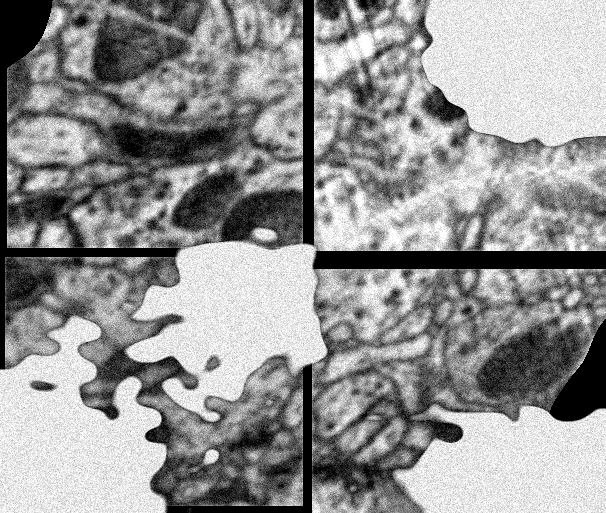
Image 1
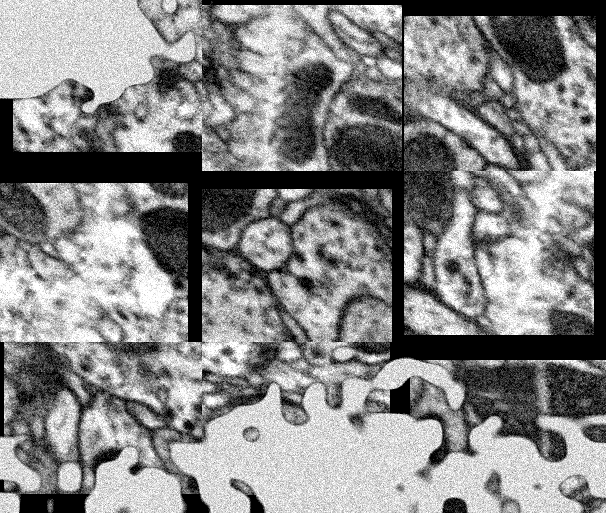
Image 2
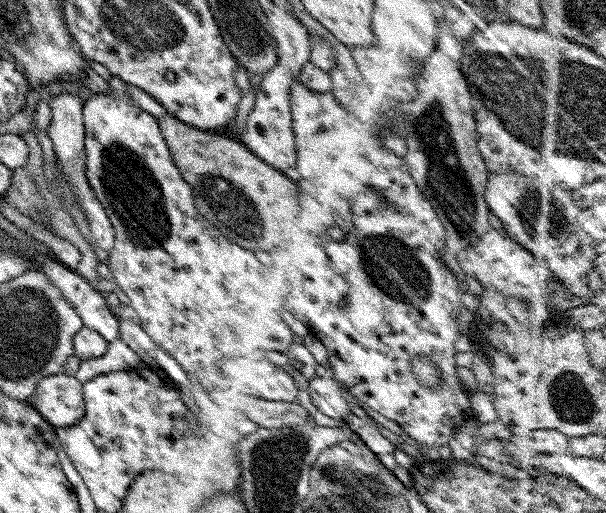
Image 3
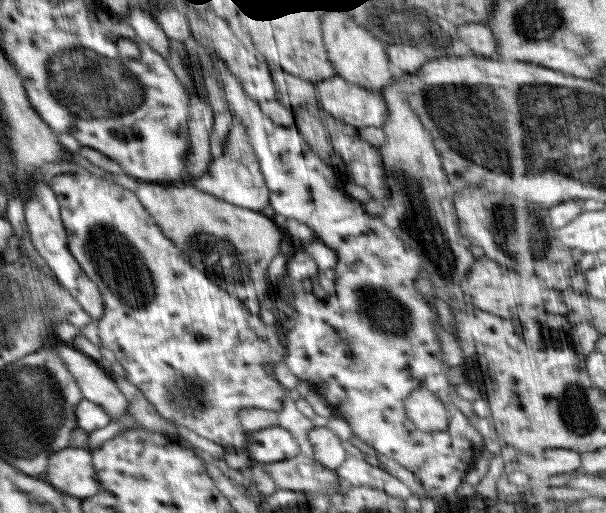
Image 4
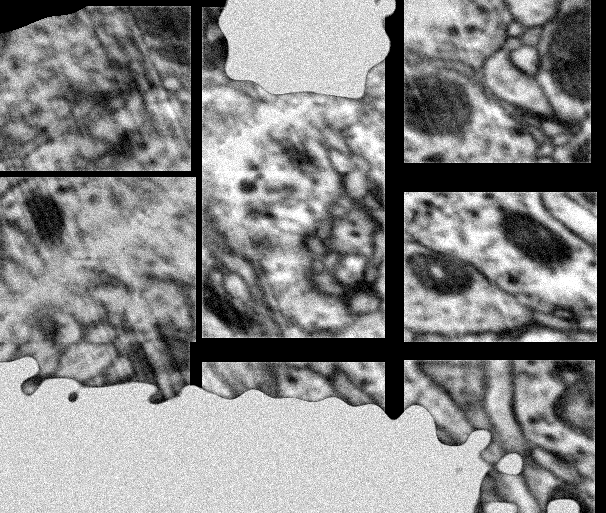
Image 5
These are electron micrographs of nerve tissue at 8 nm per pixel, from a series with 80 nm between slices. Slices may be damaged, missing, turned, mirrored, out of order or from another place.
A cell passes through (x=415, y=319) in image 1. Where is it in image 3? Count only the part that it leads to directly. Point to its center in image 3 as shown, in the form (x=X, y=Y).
(x=325, y=396)

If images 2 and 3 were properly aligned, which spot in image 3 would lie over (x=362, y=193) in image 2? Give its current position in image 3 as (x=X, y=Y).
(x=161, y=359)

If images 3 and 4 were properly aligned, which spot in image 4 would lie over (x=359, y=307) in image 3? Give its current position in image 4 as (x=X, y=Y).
(x=354, y=356)

